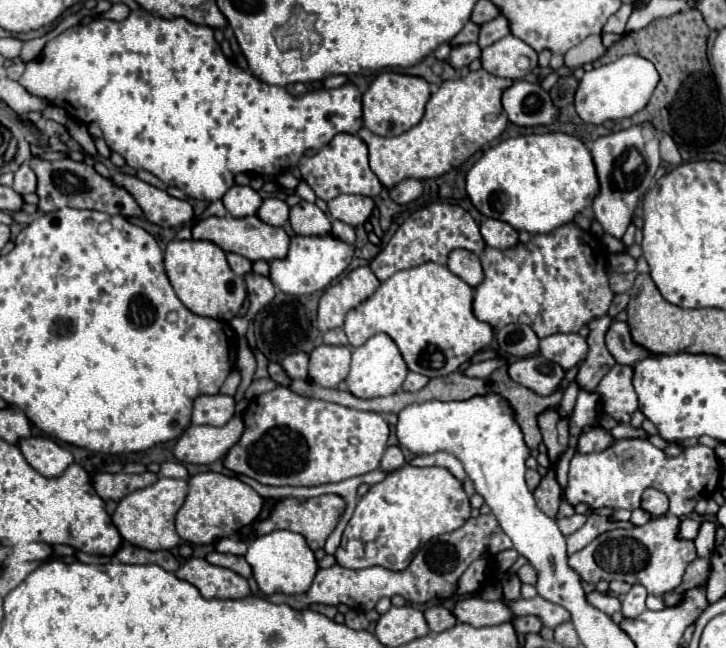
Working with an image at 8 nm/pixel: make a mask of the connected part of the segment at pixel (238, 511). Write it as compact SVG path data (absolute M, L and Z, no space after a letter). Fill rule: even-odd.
M206 471L190 477L188 487L188 497L176 515L176 531L192 545L208 545L222 537L236 535L240 529L254 523L264 509L264 499L238 477Z

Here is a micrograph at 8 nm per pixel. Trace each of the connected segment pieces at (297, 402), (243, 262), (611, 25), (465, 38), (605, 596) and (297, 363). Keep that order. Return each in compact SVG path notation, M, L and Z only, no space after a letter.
M282 385L250 401L244 425L246 431L228 451L224 465L264 485L314 487L370 473L378 469L390 433L380 413L302 397Z
M228 253L226 257L228 257L228 263L230 263L230 267L236 275L244 277L246 273L252 271L252 263L246 257L240 257L240 255L234 255L234 253Z
M622 5L622 7L618 9L618 13L614 13L614 15L608 19L608 23L604 25L602 33L624 33L624 31L626 31L626 21L628 21L628 17L630 17L632 11L634 11L632 5Z
M468 21L464 25L464 29L452 39L452 45L462 45L462 43L476 43L478 41L478 33L480 33L480 25Z
M592 591L592 595L588 595L588 597L586 597L586 601L588 601L592 607L600 609L602 613L606 613L606 615L612 615L612 613L620 611L620 601L618 601L618 597L610 595L610 593Z
M292 353L282 361L282 369L290 379L306 379L308 377L308 355Z

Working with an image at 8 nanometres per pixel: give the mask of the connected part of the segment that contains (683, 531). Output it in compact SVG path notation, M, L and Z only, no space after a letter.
M684 517L682 519L682 525L680 525L680 537L684 539L694 539L698 535L698 529L700 529L700 521L694 519L694 517Z

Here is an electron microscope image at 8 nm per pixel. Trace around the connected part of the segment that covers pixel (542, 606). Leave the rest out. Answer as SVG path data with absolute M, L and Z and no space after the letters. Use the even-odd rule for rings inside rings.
M536 595L534 599L518 599L518 601L512 601L512 603L506 603L512 613L516 613L516 617L520 615L536 615L544 627L550 627L550 629L556 629L560 623L564 621L570 621L570 613L556 605L556 603L550 603L546 599L542 599L540 595Z

